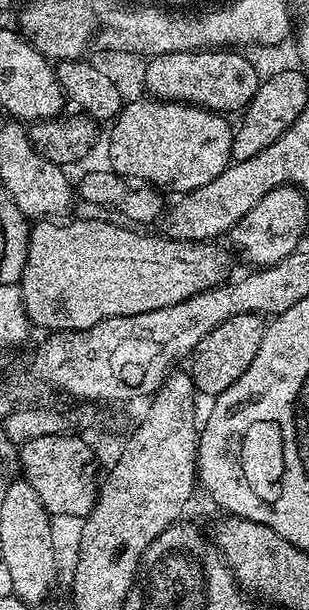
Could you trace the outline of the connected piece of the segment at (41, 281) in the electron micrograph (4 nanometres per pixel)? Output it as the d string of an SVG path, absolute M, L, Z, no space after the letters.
M40 219L31 226L28 235L28 254L26 255L26 267L20 276L20 298L24 301L24 313L33 326L41 325L44 331L63 331L65 329L89 329L94 327L102 319L114 319L115 317L133 317L139 313L158 311L162 307L177 305L188 301L194 295L205 293L207 289L215 289L216 286L225 284L229 280L228 253L220 246L220 243L208 241L178 241L164 237L147 237L144 233L135 233L132 229L123 229L112 221L64 221L60 219Z

